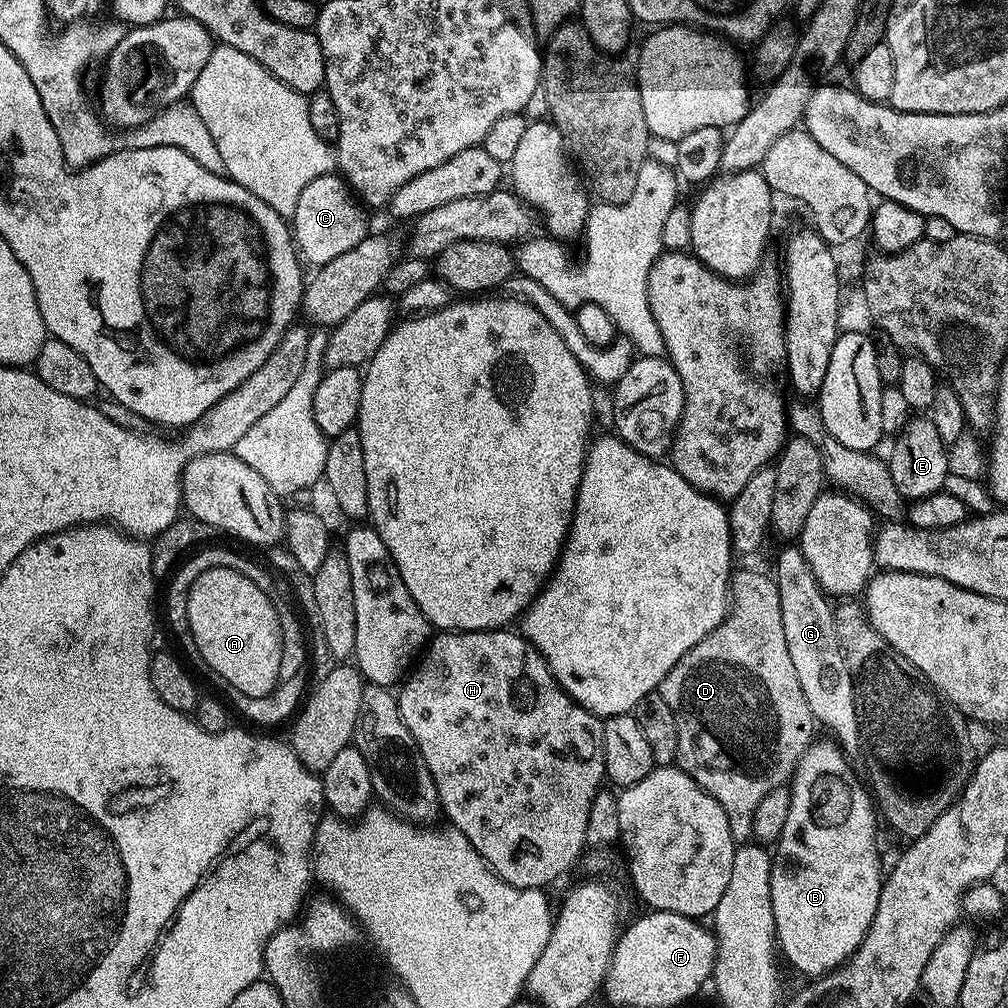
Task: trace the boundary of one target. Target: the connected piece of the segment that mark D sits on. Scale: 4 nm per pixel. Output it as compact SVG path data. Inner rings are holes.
M737 567L732 573L728 617L677 661L658 690L674 710L674 722L678 722L676 764L726 810L726 822L730 822L736 845L749 843L758 802L775 787L791 781L796 765L814 740L812 711L790 660L775 579L769 573L767 576L752 568Z

